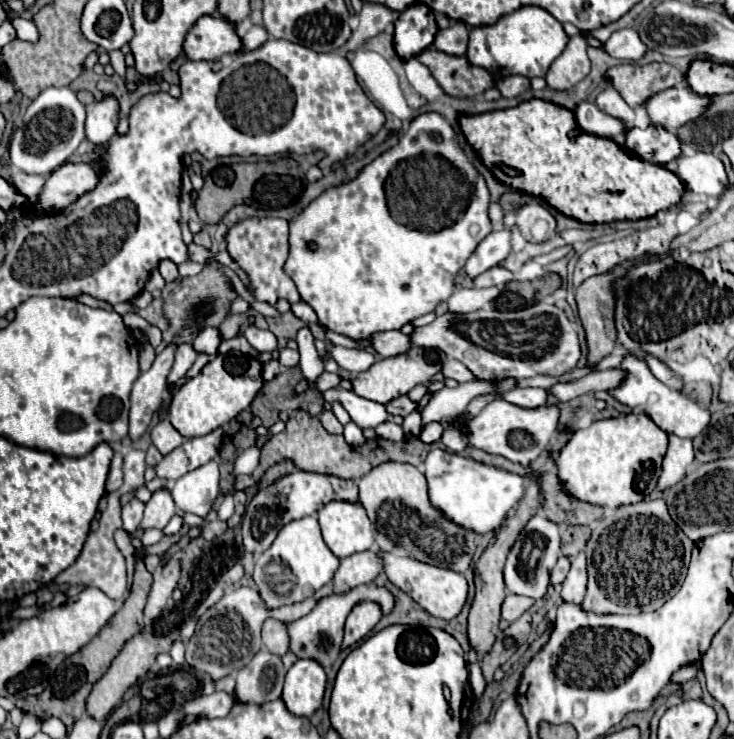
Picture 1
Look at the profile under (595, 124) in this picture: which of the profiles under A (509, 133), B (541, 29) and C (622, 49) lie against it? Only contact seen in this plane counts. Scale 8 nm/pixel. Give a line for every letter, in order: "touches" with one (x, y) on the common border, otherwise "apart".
A: touches (594, 134)
B: apart
C: apart

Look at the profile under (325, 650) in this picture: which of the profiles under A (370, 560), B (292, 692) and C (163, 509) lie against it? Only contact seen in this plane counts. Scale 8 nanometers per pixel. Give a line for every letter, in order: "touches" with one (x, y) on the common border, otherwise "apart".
A: touches (353, 588)
B: touches (314, 660)
C: apart

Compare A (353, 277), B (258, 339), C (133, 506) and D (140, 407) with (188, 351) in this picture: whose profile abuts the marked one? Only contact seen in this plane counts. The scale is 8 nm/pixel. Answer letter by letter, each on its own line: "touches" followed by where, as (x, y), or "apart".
A: apart
B: apart
C: apart
D: touches (174, 358)

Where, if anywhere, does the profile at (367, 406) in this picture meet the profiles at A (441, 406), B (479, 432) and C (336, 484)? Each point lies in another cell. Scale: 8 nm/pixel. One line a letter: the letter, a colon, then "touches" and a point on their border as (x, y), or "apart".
A: apart
B: apart
C: apart

